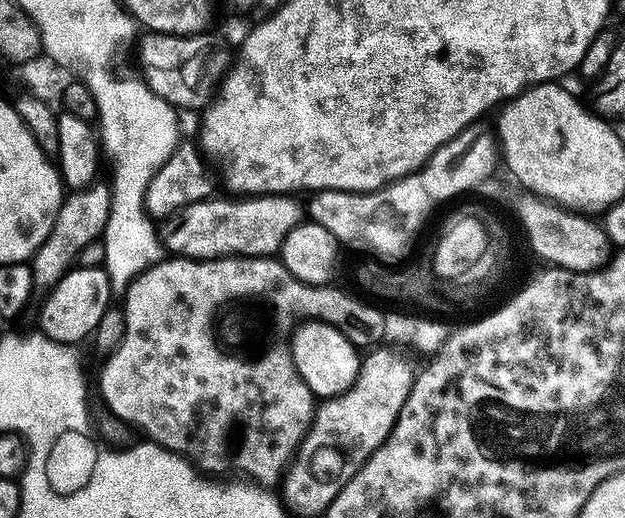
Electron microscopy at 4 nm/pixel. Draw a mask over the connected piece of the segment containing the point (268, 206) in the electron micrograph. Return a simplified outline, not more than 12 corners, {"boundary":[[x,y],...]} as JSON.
{"boundary":[[289,194],[188,204],[174,257],[267,256],[302,223]]}

